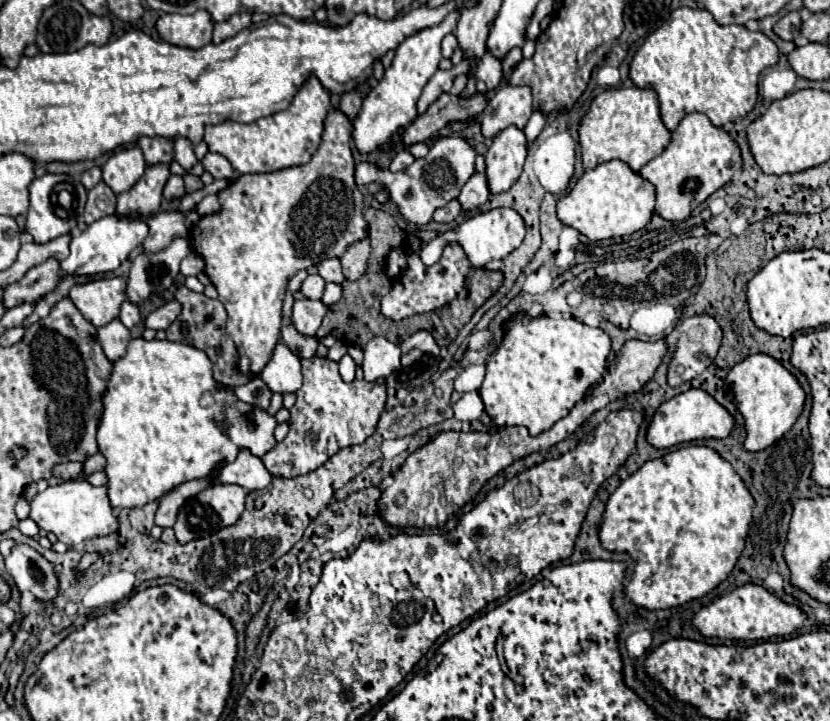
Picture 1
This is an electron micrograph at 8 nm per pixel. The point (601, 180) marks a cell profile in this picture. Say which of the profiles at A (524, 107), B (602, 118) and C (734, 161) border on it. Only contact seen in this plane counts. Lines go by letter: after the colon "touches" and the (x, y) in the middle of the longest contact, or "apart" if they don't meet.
A: apart
B: touches (616, 159)
C: touches (652, 185)

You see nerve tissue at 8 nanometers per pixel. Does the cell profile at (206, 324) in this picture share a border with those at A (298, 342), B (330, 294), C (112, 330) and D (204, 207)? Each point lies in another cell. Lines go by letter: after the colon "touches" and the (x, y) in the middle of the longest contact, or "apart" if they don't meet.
A: apart
B: apart
C: apart
D: apart

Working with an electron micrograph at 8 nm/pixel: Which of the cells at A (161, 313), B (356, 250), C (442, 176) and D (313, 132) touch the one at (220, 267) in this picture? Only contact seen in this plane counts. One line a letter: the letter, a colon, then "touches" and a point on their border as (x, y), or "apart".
A: apart
B: touches (352, 244)
C: touches (353, 174)
D: touches (294, 165)

